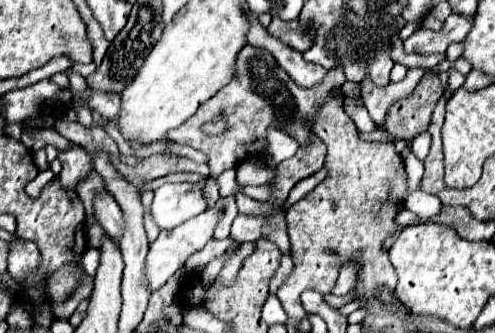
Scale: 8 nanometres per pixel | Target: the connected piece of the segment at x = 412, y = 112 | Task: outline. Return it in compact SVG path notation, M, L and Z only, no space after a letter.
M424 76L408 100L402 100L390 108L384 128L392 134L392 138L412 140L428 128L430 116L440 98L442 84L438 76Z

